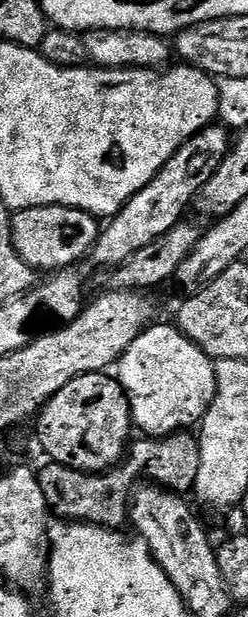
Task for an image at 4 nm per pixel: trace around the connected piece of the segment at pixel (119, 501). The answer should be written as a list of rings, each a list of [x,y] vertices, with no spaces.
[[[180,432],[171,434],[167,438],[144,437],[139,441],[143,442],[137,443],[138,441],[136,441],[130,447],[122,464],[97,474],[89,474],[85,470],[74,470],[61,465],[59,462],[48,461],[47,467],[38,471],[38,476],[41,488],[47,497],[50,513],[69,522],[88,522],[94,526],[107,526],[110,530],[123,530],[128,525],[131,500],[137,489],[137,483],[140,481],[138,478],[142,474],[147,477],[144,479],[154,480],[158,485],[180,496],[194,491],[197,472],[201,468],[201,448],[198,437],[194,433]]]

